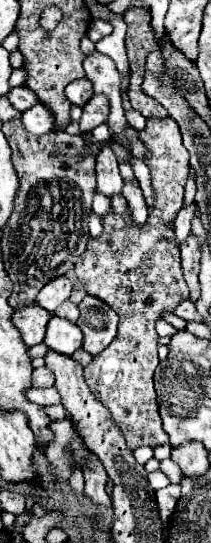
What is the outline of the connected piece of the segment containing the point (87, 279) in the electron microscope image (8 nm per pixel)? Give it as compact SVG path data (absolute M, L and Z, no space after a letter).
M169 116L147 118L147 128L139 134L151 152L147 166L157 198L155 206L149 208L149 220L139 228L129 212L109 212L103 218L101 238L89 240L87 250L75 262L75 274L85 290L95 292L119 314L119 334L111 346L97 354L85 368L85 382L95 398L109 410L117 428L123 432L129 450L167 444L153 388L153 372L159 364L159 334L155 332L155 320L163 310L171 312L189 296L183 280L179 246L173 234L173 220L183 206L183 190L189 178L189 152L183 146L177 122Z

